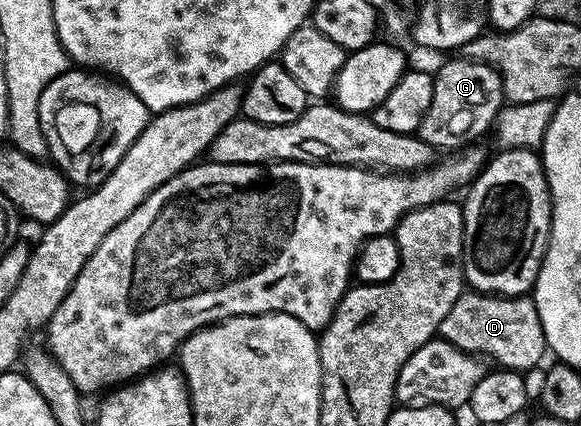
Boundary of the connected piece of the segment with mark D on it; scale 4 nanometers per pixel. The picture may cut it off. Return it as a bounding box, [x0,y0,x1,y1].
[437,290,547,371]

